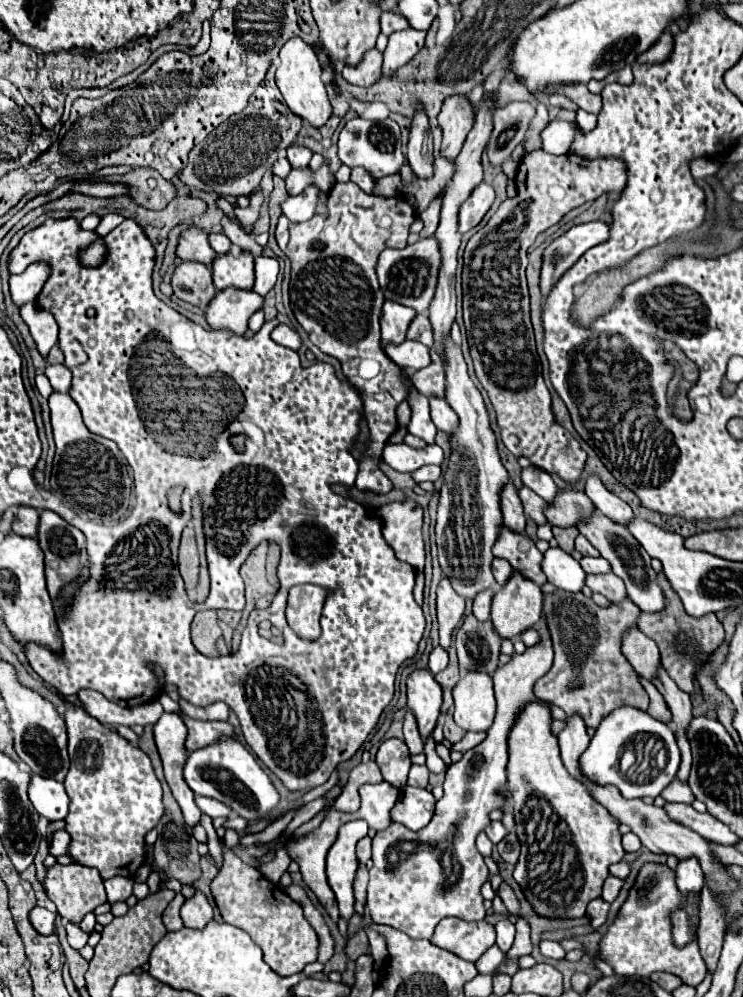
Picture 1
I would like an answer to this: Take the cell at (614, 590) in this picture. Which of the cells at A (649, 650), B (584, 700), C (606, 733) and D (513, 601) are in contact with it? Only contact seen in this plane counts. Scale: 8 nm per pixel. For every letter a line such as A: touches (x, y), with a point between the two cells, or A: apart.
A: apart
B: touches (618, 601)
C: apart
D: apart

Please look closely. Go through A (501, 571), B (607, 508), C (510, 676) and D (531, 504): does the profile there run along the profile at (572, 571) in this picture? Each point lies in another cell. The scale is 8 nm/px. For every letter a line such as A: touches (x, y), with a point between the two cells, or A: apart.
A: apart
B: apart
C: apart
D: apart

